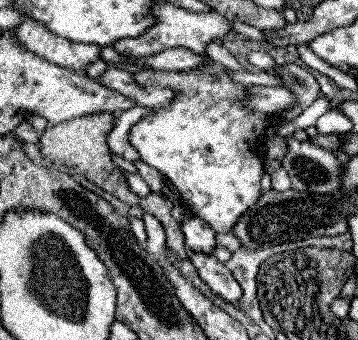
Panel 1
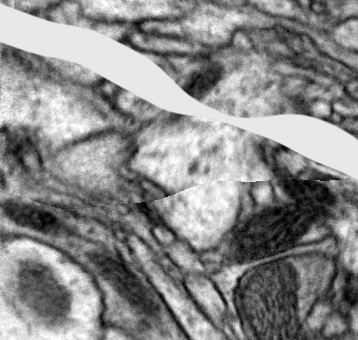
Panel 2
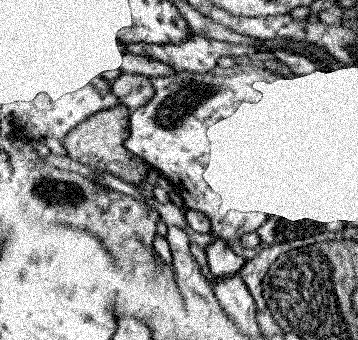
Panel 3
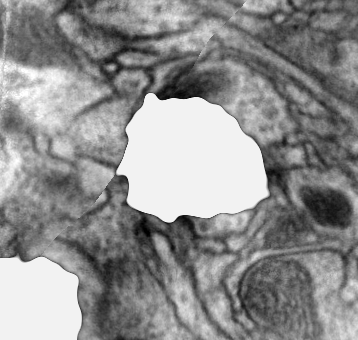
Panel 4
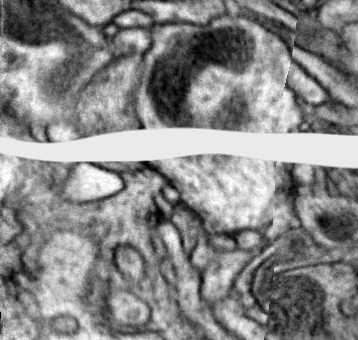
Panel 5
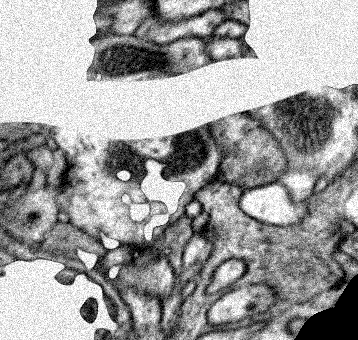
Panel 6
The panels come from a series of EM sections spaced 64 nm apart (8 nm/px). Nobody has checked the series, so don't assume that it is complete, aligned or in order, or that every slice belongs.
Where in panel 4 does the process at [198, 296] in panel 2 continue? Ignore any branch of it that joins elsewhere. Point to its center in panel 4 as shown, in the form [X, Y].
[218, 308]

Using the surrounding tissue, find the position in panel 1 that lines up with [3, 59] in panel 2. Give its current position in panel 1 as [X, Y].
[0, 42]

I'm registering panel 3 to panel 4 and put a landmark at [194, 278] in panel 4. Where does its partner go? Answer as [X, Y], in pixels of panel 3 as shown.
[211, 274]

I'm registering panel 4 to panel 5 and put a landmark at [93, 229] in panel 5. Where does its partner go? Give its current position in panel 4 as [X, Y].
[81, 246]

